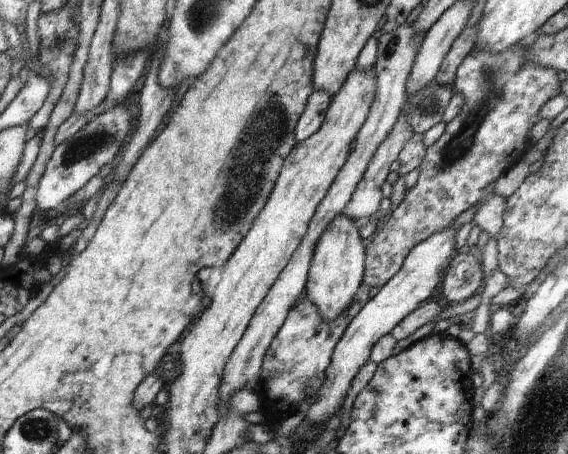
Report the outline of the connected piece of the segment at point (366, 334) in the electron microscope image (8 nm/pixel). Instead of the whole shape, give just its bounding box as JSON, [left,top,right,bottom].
[305,221,458,424]

